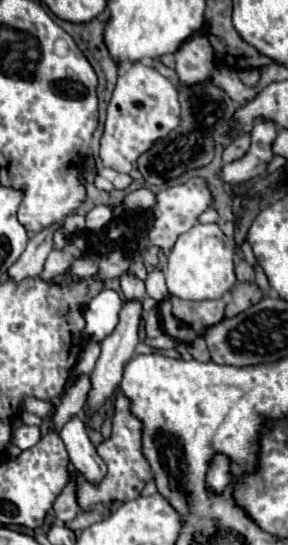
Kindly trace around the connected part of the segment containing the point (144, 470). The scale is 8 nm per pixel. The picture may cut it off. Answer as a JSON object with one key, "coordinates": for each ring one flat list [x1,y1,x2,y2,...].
{"coordinates":[[121,394,115,400,111,438,105,440,101,446,97,446,97,452,107,464,107,476,103,478,101,486,95,488,95,486,89,486,89,482,85,482,81,474,77,474,79,478,77,502,81,502,81,508,87,508,97,502,109,502,109,500,119,500,119,502,135,500,151,478,149,478,149,464,141,454,141,422,133,418,133,414,129,414,129,400]]}

